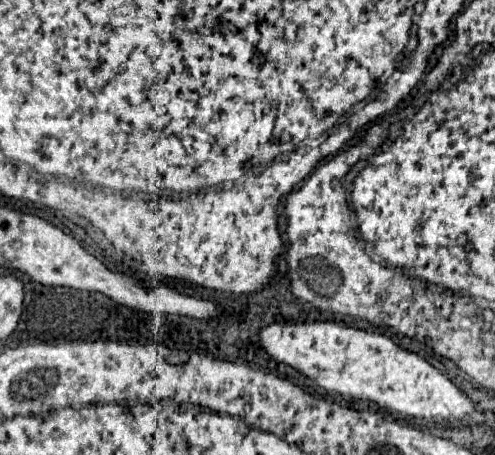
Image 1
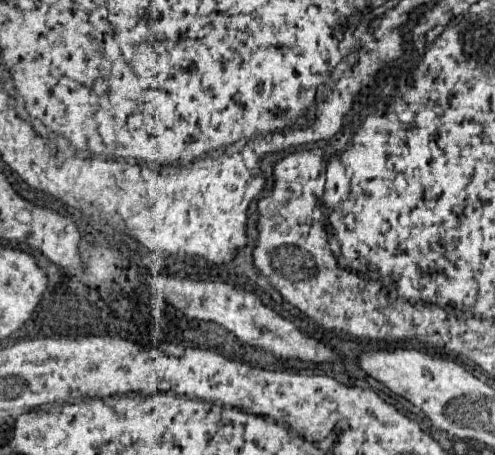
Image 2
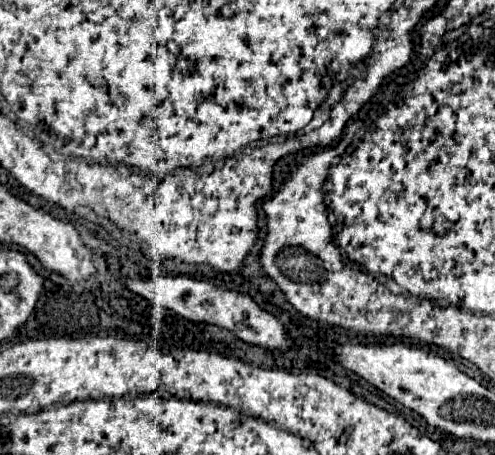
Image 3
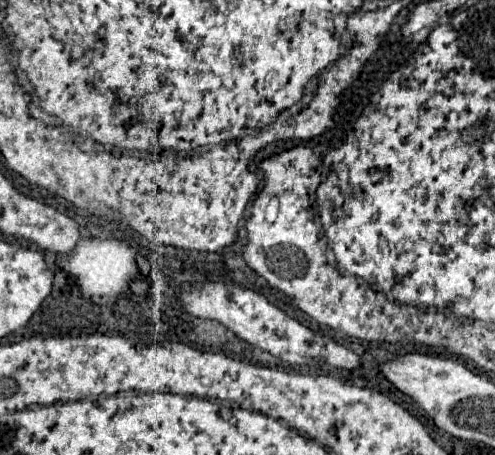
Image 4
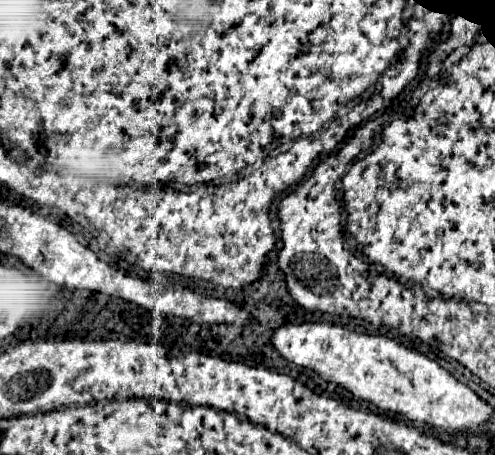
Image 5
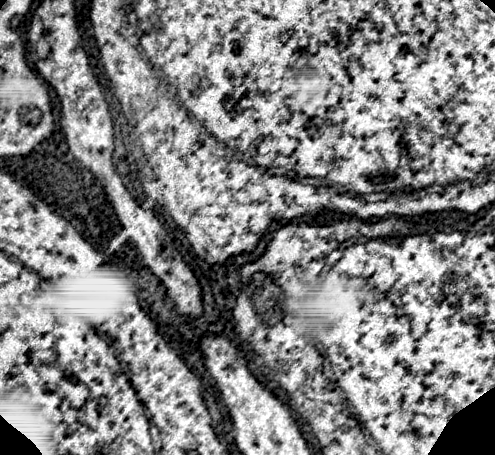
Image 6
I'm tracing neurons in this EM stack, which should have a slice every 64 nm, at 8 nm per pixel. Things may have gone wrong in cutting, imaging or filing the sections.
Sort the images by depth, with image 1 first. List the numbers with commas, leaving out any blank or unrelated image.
1, 5, 6, 3, 2, 4

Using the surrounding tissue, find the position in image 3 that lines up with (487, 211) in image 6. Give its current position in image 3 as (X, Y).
(421, 61)

